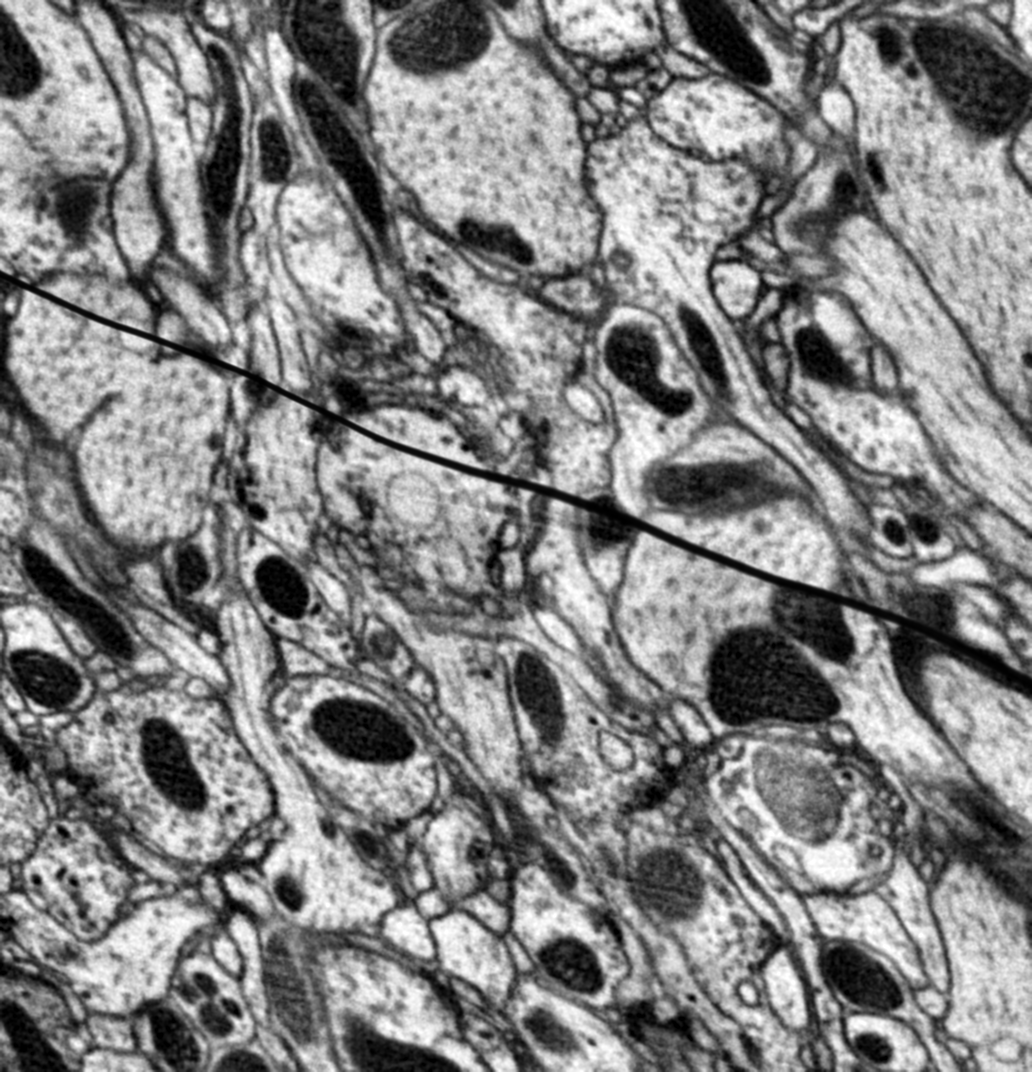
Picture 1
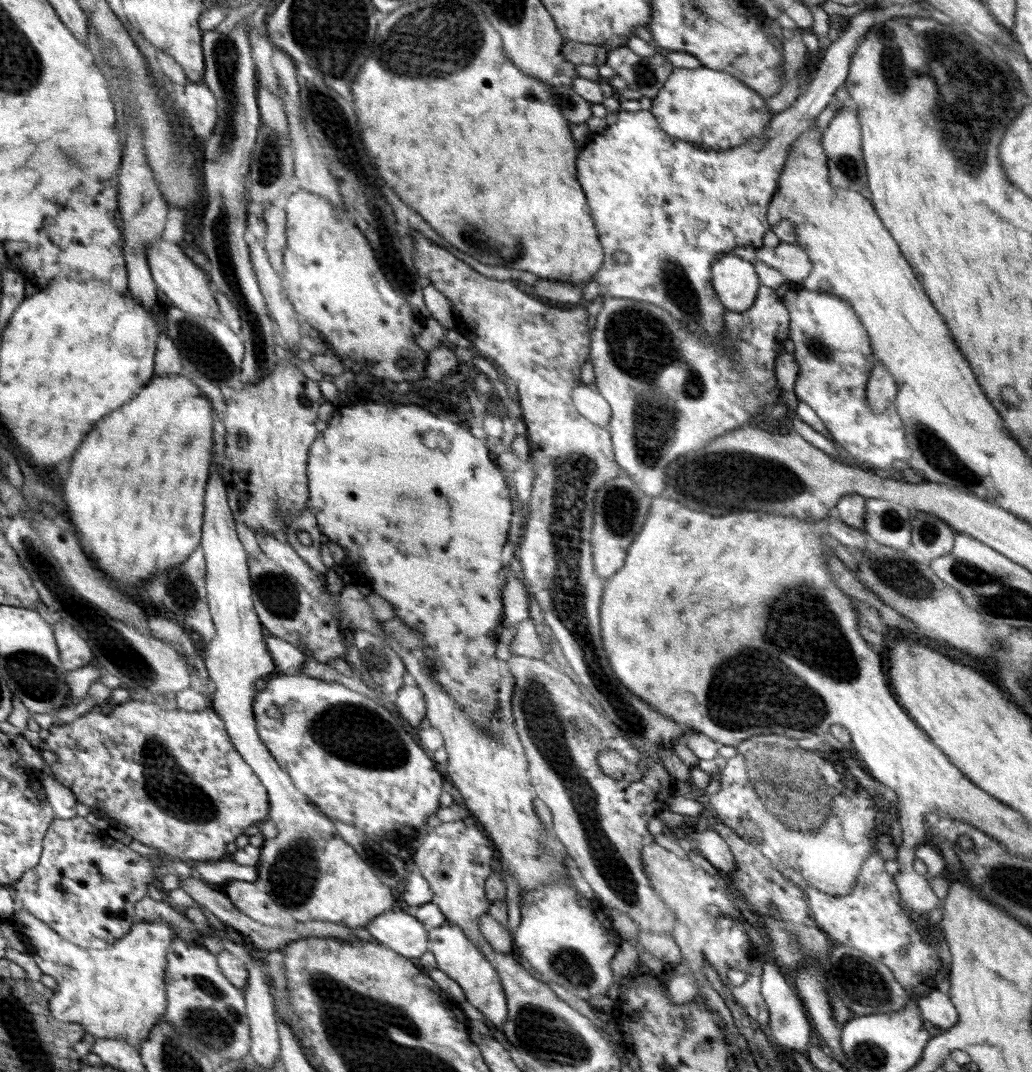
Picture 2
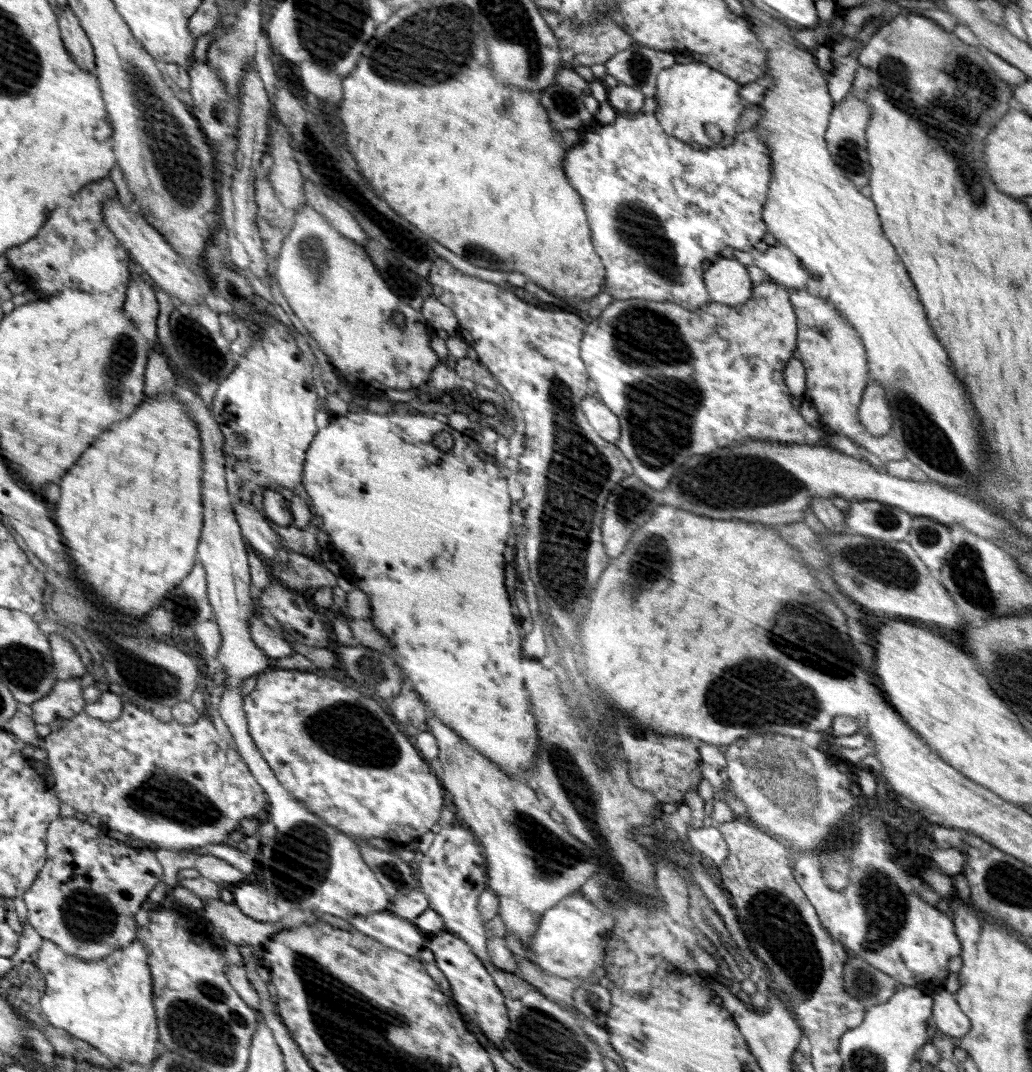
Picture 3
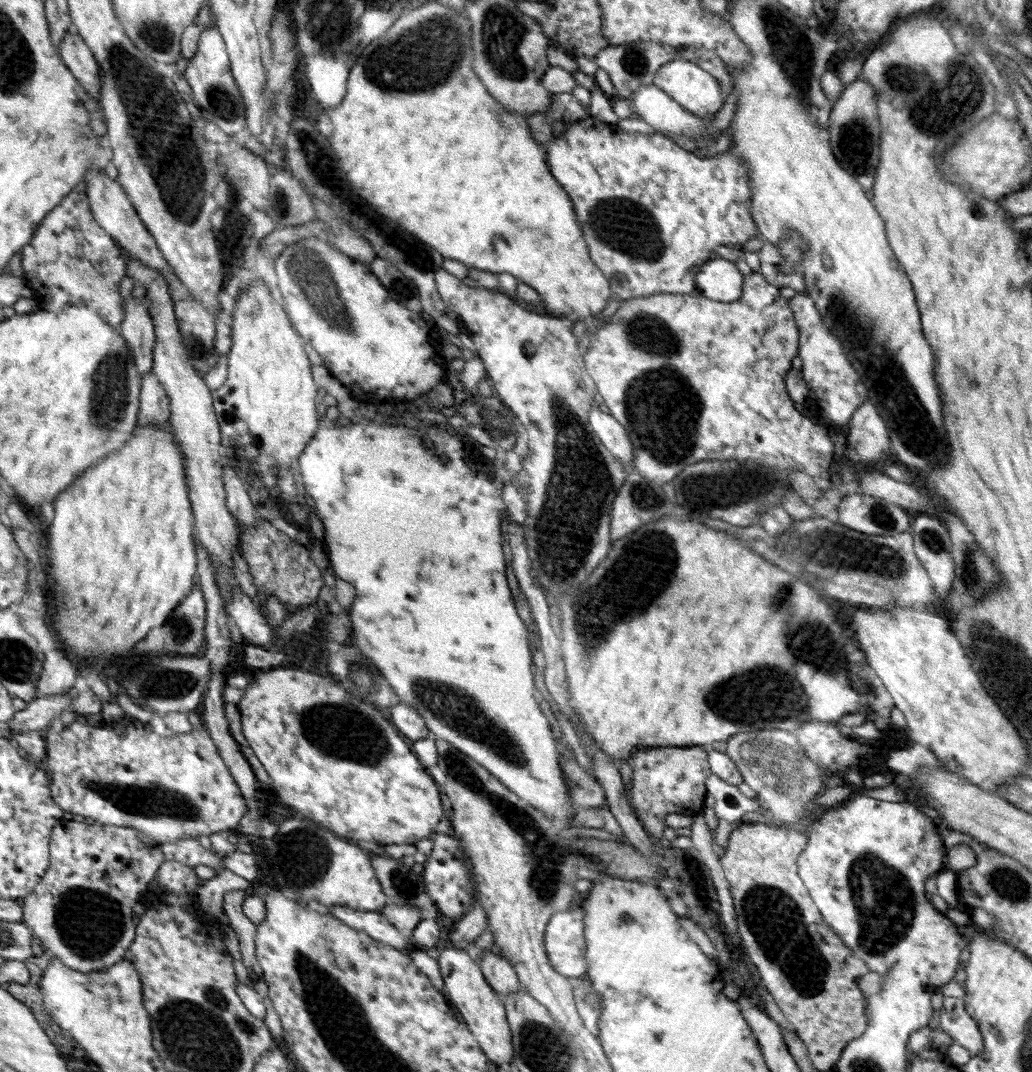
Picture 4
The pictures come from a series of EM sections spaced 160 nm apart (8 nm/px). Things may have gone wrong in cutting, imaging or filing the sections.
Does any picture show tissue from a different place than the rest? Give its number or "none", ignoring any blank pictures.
none

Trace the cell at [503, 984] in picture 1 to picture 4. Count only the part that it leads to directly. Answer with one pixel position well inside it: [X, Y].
[483, 1009]

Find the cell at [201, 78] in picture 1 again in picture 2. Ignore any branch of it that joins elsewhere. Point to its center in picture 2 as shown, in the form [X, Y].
[169, 16]

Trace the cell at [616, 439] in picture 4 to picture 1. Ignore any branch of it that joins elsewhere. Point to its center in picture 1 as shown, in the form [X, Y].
[578, 398]

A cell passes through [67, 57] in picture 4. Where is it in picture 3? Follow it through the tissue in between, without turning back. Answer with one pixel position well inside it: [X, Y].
[78, 44]

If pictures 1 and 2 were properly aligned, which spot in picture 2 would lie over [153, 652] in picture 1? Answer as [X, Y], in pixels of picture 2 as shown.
[151, 656]

